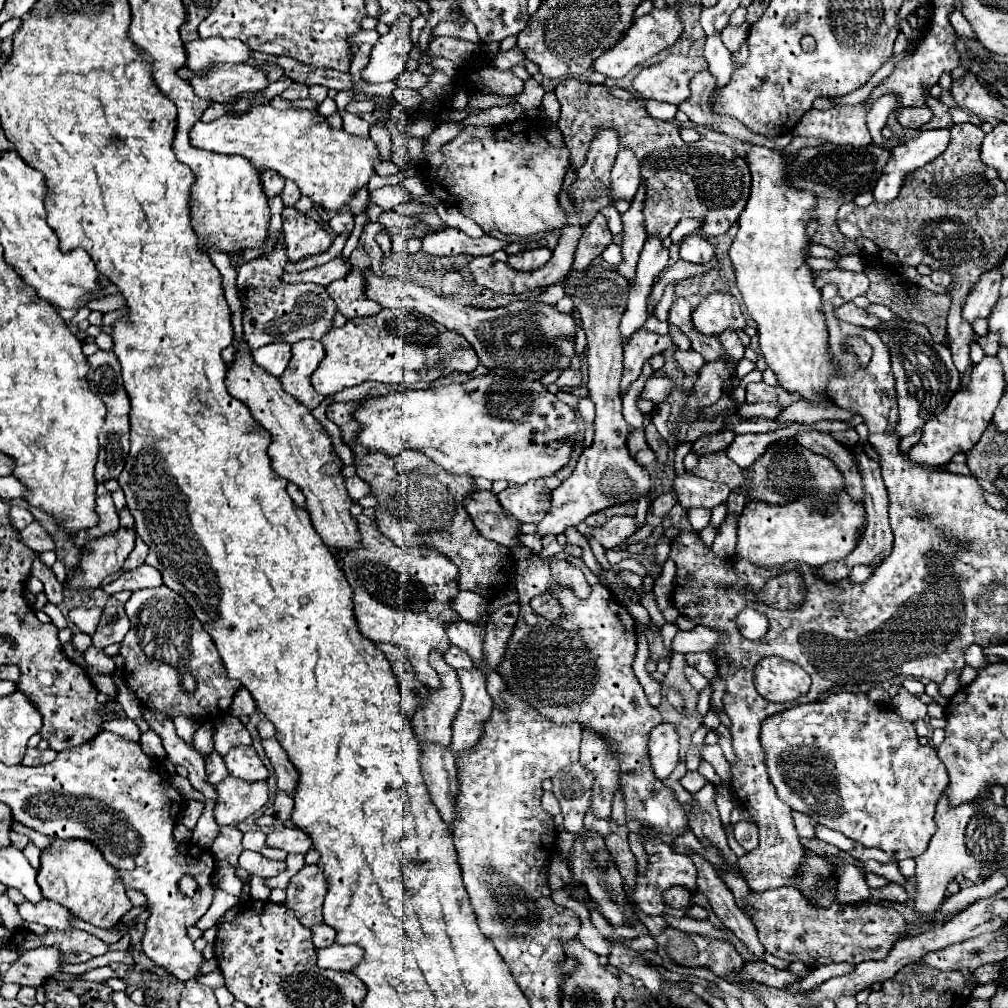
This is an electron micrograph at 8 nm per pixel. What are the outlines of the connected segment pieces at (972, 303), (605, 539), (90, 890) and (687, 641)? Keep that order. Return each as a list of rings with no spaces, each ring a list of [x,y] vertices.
[[[998,261],[996,267],[983,273],[976,283],[974,291],[968,295],[968,301],[962,309],[962,315],[966,321],[972,323],[976,317],[988,317],[988,313],[992,313],[992,305],[998,299],[1002,283],[1000,265],[1002,265],[1002,261]]]
[[[612,517],[612,519],[610,519],[606,525],[602,525],[600,529],[588,527],[586,523],[580,523],[580,525],[578,525],[578,531],[580,531],[580,533],[594,535],[594,537],[604,545],[604,549],[612,549],[612,547],[624,543],[636,529],[638,529],[636,517]]]
[[[54,839],[52,847],[42,853],[38,871],[38,885],[42,889],[44,899],[56,901],[80,919],[98,929],[116,929],[124,917],[132,909],[130,899],[126,897],[126,889],[118,877],[118,871],[108,865],[102,853],[88,841],[62,841]]]
[[[694,627],[690,631],[678,631],[672,641],[672,653],[690,653],[690,651],[710,651],[722,639],[722,635],[708,627]]]

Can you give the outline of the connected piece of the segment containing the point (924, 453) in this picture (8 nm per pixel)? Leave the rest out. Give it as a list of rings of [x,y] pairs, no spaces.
[[[984,355],[984,359],[978,365],[974,365],[970,387],[958,391],[944,409],[944,413],[928,419],[928,425],[924,425],[922,429],[920,443],[910,449],[910,459],[914,463],[946,465],[956,453],[966,453],[968,449],[972,449],[982,437],[986,425],[990,423],[1000,397],[1002,397],[1002,363],[998,357]]]

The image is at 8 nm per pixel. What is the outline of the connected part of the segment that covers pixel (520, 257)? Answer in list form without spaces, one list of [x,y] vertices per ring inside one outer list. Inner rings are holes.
[[[548,247],[530,249],[530,251],[522,251],[518,255],[510,255],[508,265],[518,271],[532,271],[532,269],[542,267],[550,257],[552,257],[552,251]]]

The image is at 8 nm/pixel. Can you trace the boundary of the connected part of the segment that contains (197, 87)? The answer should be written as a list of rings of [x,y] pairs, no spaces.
[[[218,65],[216,69],[208,69],[204,75],[196,75],[188,79],[188,83],[192,85],[198,97],[212,103],[230,103],[230,101],[236,101],[242,93],[258,93],[268,87],[264,73],[250,65]]]

